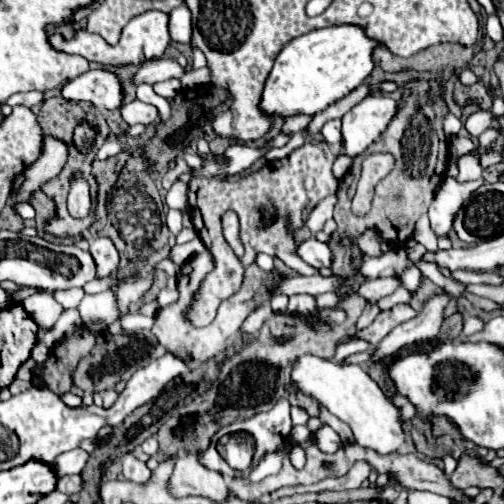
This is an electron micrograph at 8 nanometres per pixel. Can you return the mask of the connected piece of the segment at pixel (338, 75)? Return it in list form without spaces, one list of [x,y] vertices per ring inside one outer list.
[[[355,24],[327,26],[293,38],[277,56],[275,66],[265,82],[261,110],[275,116],[317,114],[329,104],[341,100],[359,84],[363,84],[373,68],[373,50],[379,42]]]

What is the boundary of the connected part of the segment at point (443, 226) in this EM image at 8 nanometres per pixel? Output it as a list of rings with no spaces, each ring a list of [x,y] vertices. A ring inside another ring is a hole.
[[[445,178],[443,184],[439,184],[435,192],[435,200],[429,208],[431,230],[435,232],[437,238],[449,238],[449,234],[453,232],[453,220],[459,208],[463,208],[463,204],[467,202],[467,196],[471,196],[471,192],[475,192],[475,188],[479,188],[481,184],[485,184],[483,178],[471,180],[471,182]]]

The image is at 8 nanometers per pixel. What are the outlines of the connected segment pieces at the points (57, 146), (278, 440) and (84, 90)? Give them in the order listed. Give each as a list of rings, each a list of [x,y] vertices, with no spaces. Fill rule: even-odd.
[[[47,138],[43,142],[43,152],[41,156],[25,168],[25,182],[21,186],[21,190],[17,192],[15,200],[17,202],[29,202],[31,200],[31,194],[41,190],[41,186],[55,178],[61,168],[65,166],[65,160],[67,160],[67,144],[59,142],[59,140],[53,140],[53,138]]]
[[[283,398],[275,404],[271,412],[257,414],[245,422],[245,432],[249,432],[257,442],[257,462],[269,452],[283,450],[293,424],[289,418],[289,402]]]
[[[89,70],[75,80],[69,80],[61,88],[63,98],[73,102],[91,102],[95,106],[105,106],[115,110],[121,106],[121,84],[119,78],[109,70]]]

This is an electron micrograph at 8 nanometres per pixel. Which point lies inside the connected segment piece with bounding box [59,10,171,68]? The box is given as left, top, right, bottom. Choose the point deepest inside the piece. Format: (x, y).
(145, 38)

